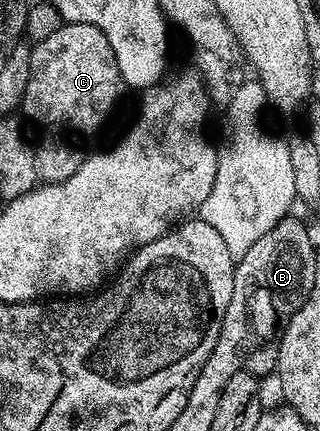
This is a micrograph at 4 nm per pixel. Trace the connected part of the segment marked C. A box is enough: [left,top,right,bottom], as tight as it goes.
[22,22,126,132]

